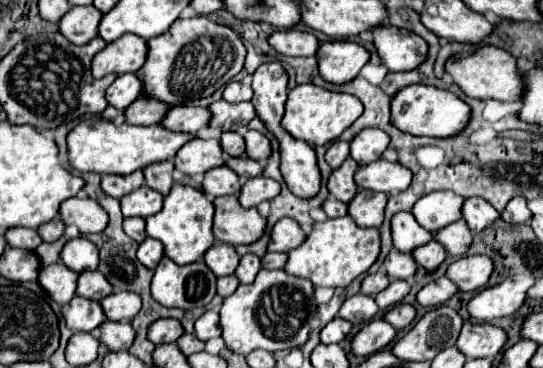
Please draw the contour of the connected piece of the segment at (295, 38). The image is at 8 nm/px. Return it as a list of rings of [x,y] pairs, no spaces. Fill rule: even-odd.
[[[274,31],[268,37],[268,43],[280,53],[280,55],[294,55],[294,57],[310,57],[318,51],[318,39],[312,33],[306,31]]]

